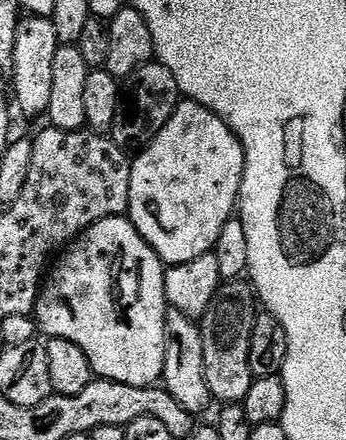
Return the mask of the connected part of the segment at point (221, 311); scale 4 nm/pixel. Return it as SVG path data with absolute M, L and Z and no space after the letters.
M241 278L223 282L212 305L200 320L204 341L204 373L208 389L219 404L242 403L255 377L250 364L252 329L260 314L260 300L251 284Z

